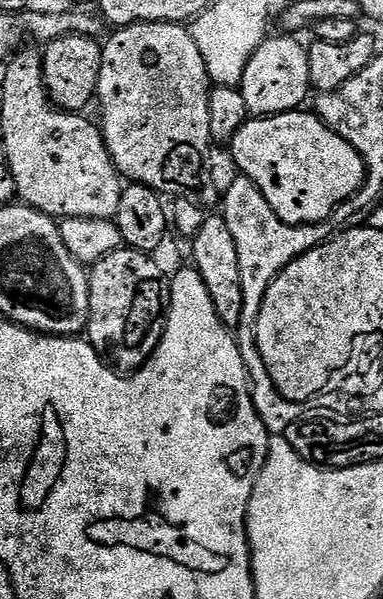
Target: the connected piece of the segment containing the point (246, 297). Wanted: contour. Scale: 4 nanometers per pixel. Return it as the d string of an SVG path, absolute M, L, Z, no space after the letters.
M235 176L227 195L223 198L221 216L225 224L229 224L229 232L233 235L233 244L237 244L237 264L241 268L241 284L243 285L243 315L239 321L242 329L247 329L247 334L239 334L237 341L239 351L247 365L247 377L251 379L251 399L257 408L259 418L265 424L268 435L286 435L289 424L293 424L301 416L301 406L298 402L285 400L281 392L277 392L277 384L269 376L265 368L265 360L261 360L259 349L255 343L255 335L251 333L255 328L255 321L259 319L261 304L265 300L265 292L271 281L287 267L294 258L300 258L306 250L320 246L328 241L327 226L312 224L310 226L291 226L282 222L269 208L269 200L249 179Z

